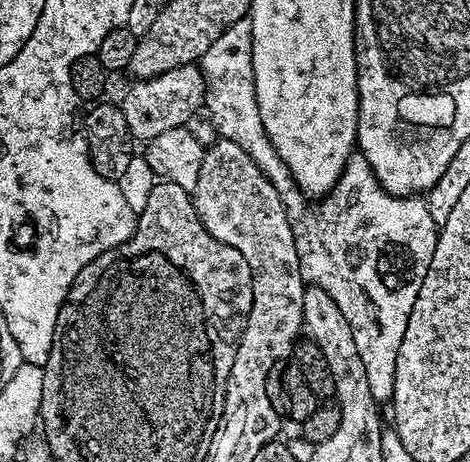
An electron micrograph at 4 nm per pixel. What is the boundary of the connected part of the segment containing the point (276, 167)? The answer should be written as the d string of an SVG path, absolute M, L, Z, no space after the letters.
M243 17L242 19L238 19L238 23L226 27L226 31L222 31L222 35L218 35L214 47L210 47L210 51L206 51L206 55L200 58L198 64L206 82L206 113L208 109L209 115L212 116L213 127L220 132L219 136L223 140L229 141L230 143L238 143L238 147L242 147L242 151L246 151L246 155L250 155L250 159L254 159L254 163L258 163L258 167L267 175L272 186L280 193L280 199L292 224L292 234L296 237L296 251L300 260L300 276L304 278L308 285L317 285L322 291L326 291L326 295L330 295L330 299L334 299L334 303L338 303L338 311L342 311L342 315L346 315L346 323L350 323L350 327L354 331L354 343L358 343L358 355L362 355L362 367L366 367L366 383L370 383L370 395L374 395L374 399L378 403L391 402L392 392L394 391L394 367L398 359L398 347L402 347L402 335L406 335L406 323L410 319L410 311L414 307L414 299L418 299L418 287L422 287L422 279L426 279L426 271L430 267L430 259L434 259L434 247L436 246L438 236L438 226L436 226L430 217L427 200L420 195L414 197L395 197L387 193L378 183L378 179L374 175L370 163L366 163L364 156L359 151L356 151L348 158L348 164L344 167L344 174L340 176L338 183L332 188L331 193L327 194L317 204L321 204L317 209L311 209L307 205L309 202L306 200L305 194L297 189L296 183L293 181L290 171L286 167L286 163L282 163L282 159L274 151L274 147L270 143L270 139L266 135L266 131L262 125L262 115L258 111L258 99L254 91L251 20L248 17Z

